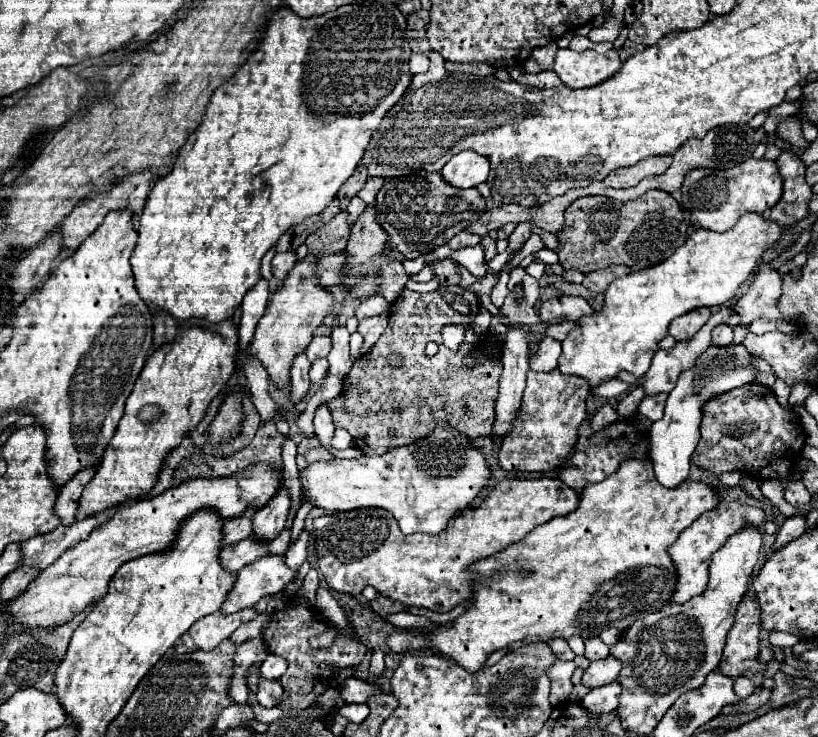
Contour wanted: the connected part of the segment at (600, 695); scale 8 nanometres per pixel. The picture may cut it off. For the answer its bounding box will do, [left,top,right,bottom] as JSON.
[580,681,622,715]

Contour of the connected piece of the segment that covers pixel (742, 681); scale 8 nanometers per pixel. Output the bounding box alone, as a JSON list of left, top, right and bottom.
[734,677,756,699]

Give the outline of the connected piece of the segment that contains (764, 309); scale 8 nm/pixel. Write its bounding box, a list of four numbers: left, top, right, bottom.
[734,263,782,327]

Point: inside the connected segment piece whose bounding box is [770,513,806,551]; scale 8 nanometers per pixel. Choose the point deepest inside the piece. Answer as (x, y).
(793, 527)

